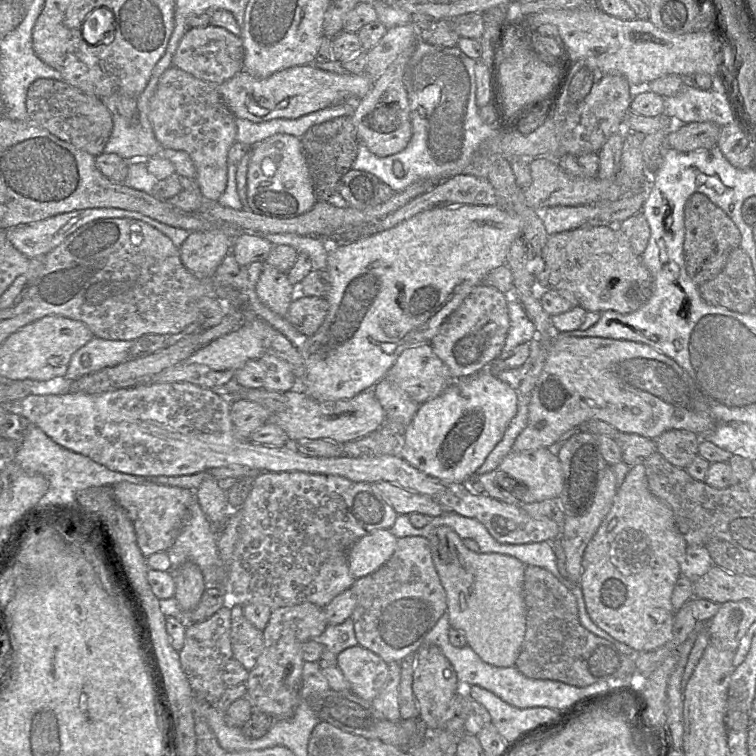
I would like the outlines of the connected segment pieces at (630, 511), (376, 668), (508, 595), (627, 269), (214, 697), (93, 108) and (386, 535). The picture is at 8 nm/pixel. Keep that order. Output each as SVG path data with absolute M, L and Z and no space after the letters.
M644 464L632 467L618 487L610 512L583 555L579 585L591 620L613 638L639 653L653 651L670 643L676 614L672 594L681 575L687 547L675 524L671 508L650 491Z
M359 645L341 651L336 666L349 682L350 691L363 700L373 700L386 683L388 664Z
M448 526L434 527L427 539L446 593L450 626L464 634L467 645L484 662L497 667L515 665L526 632L527 610L523 594L526 565L508 555L475 553Z
M588 223L576 229L548 235L536 267L535 280L546 290L570 293L574 297L574 305L579 305L586 312L600 314L609 310L621 314L635 312L650 300L655 291L654 278L643 264L641 255L634 252L617 226L608 223Z
M229 602L208 619L187 624L184 645L179 651L179 658L182 670L195 696L215 705L226 689L222 680L224 666L233 658Z
M40 78L29 86L26 106L30 121L48 130L57 138L94 157L103 153L112 131L113 121L111 112L100 98L87 94L63 80Z
M387 529L375 530L355 542L347 556L349 571L357 579L367 576L393 555L397 538Z

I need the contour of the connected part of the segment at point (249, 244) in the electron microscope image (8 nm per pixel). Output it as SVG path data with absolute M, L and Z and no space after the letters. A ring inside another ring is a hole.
M245 231L234 239L231 253L241 266L248 266L254 261L265 262L273 247L274 245L263 237Z

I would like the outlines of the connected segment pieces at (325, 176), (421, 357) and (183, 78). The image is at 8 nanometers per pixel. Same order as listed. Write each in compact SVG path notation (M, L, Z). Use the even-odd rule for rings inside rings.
M341 116L313 125L300 138L317 201L327 201L337 192L340 178L352 169L358 152L358 136L351 116Z
M430 344L416 345L403 351L384 378L418 404L437 397L453 381L447 366L433 352Z
M172 65L160 76L149 107L156 139L163 148L189 154L196 167L195 180L207 201L217 201L226 188L227 153L236 142L236 118L224 103L218 87L219 84L200 80Z

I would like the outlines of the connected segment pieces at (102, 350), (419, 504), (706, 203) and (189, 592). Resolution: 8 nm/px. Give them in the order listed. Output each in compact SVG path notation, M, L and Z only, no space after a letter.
M94 337L71 357L64 379L69 383L82 376L131 360L133 341Z
M386 481L373 483L372 486L397 515L408 516L411 513L420 513L429 517L438 517L445 513L429 496L411 492Z
M700 192L691 194L684 206L685 267L690 279L700 285L714 278L724 267L729 254L739 247L741 235L731 218L706 195Z
M184 562L179 567L171 567L175 579L175 594L183 614L189 613L199 603L206 588L200 568L192 562Z

